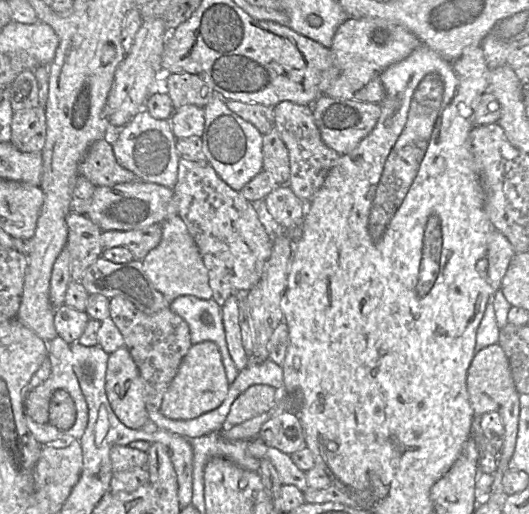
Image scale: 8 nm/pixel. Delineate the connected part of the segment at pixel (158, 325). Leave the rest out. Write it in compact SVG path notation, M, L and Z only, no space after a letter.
M114 296L109 299L110 318L120 331L124 346L128 349L136 364L143 381L143 397L148 412L159 411L163 395L178 368L193 345L190 329L187 322L165 308L155 314L146 314L137 309L132 302L121 297Z

